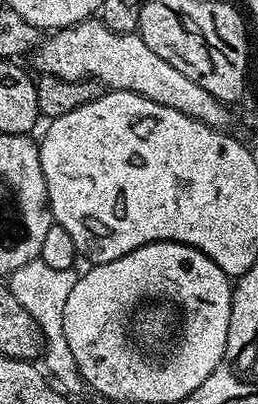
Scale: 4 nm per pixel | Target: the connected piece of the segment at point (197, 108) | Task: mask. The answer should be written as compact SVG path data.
M88 18L71 27L52 30L35 48L34 59L39 75L52 75L65 81L96 79L103 83L104 88L137 93L149 101L157 101L157 105L177 109L177 113L185 113L185 117L193 117L207 127L218 131L230 128L232 108L228 104L201 89L197 81L189 81L189 77L173 69L169 61L157 57L157 53L145 45L138 33L117 33L98 18Z

